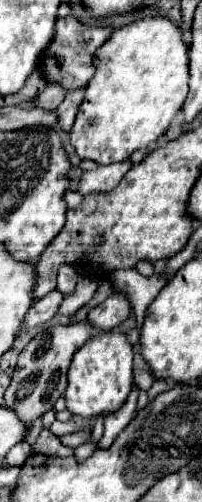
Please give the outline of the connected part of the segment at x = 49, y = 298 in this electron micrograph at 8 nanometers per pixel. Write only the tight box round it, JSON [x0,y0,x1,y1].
[21,290,63,330]

